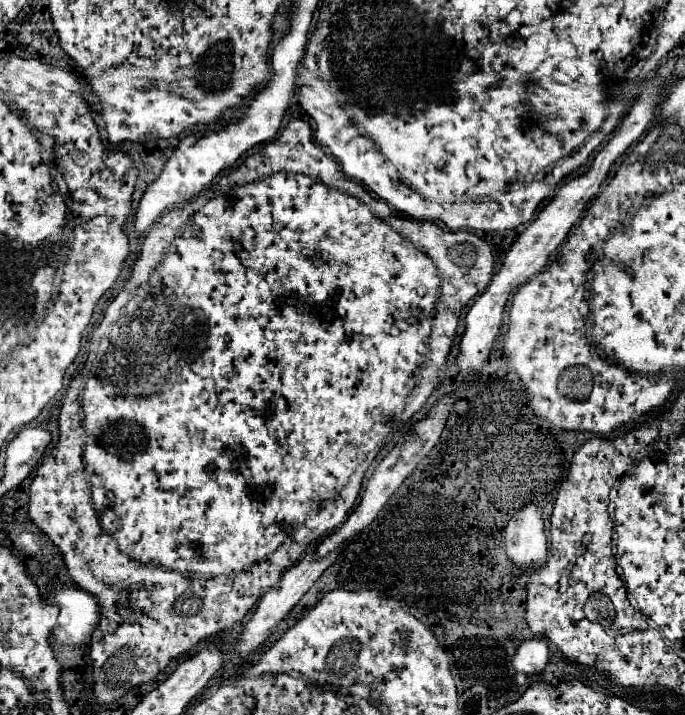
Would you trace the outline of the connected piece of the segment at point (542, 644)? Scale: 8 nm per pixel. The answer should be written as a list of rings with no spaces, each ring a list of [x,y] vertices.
[[[526,639],[522,641],[522,645],[518,647],[512,665],[516,671],[522,671],[526,675],[534,675],[544,671],[546,663],[548,663],[548,643],[544,639]]]

